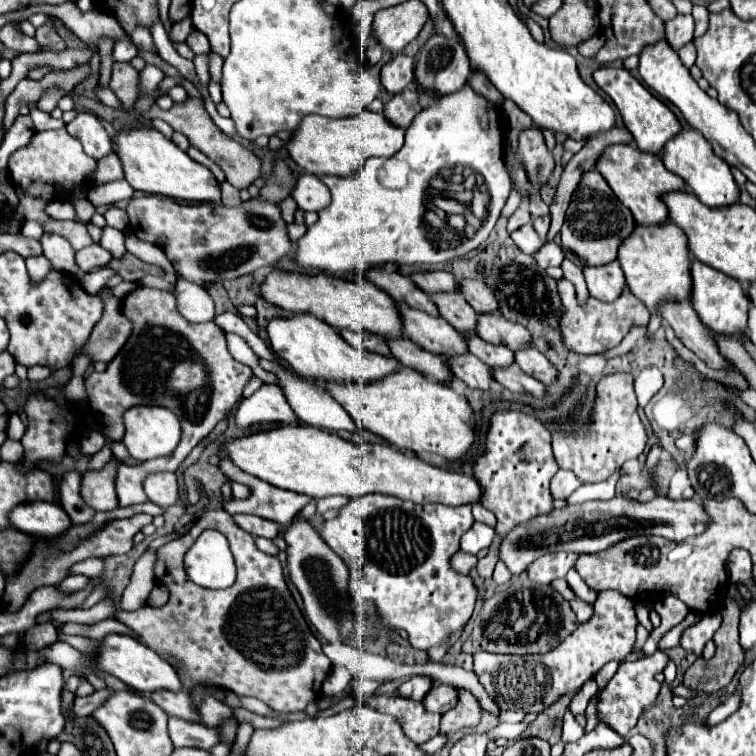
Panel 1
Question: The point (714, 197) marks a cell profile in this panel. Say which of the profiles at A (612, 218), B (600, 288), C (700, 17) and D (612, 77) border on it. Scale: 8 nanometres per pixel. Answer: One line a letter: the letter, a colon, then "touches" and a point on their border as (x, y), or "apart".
A: apart
B: apart
C: apart
D: touches (669, 140)

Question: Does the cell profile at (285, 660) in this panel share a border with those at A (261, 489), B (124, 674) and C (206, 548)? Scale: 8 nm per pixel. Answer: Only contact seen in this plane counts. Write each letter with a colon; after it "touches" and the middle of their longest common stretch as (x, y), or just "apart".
A: touches (226, 511)
B: touches (157, 652)
C: touches (230, 552)

